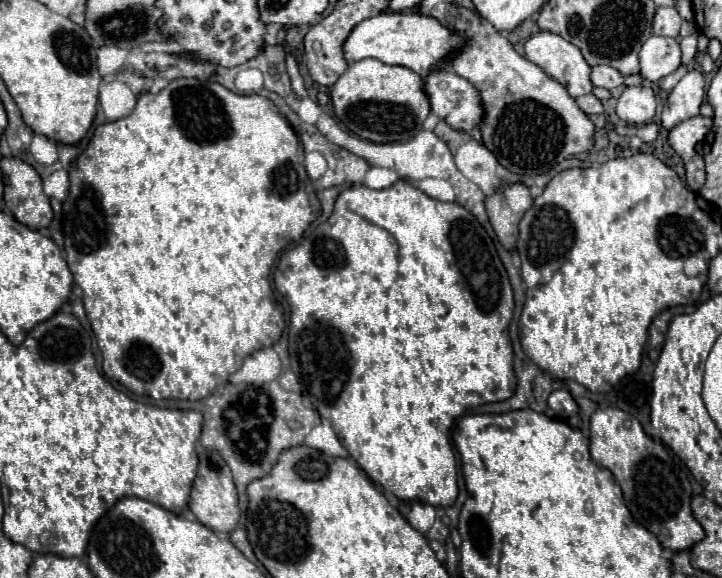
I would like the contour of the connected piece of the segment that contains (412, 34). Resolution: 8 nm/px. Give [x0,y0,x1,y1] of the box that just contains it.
[344,11,466,77]

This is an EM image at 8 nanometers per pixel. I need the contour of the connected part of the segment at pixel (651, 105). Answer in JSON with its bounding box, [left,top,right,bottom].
[616,85,656,127]

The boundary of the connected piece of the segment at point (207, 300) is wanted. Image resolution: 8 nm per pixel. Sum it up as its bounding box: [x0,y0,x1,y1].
[62,79,320,401]

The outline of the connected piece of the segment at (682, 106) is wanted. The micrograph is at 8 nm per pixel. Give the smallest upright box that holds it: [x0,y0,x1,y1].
[662,71,706,131]

